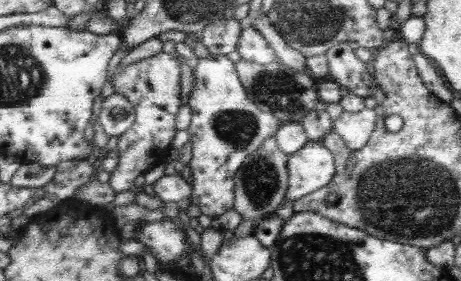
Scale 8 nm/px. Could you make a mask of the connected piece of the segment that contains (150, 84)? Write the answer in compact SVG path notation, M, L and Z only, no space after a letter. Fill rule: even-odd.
M162 51L152 57L132 62L128 66L119 65L115 71L113 87L115 93L130 99L137 110L137 120L130 131L119 138L117 143L121 153L121 163L111 174L110 182L119 192L131 191L140 175L150 167L165 163L170 157L174 137L178 135L178 115L184 105L182 99L182 73L185 58L178 53Z

